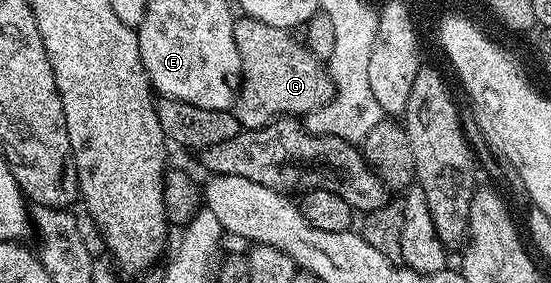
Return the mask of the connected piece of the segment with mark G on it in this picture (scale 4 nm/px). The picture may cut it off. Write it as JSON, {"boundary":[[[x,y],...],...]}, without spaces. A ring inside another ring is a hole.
{"boundary":[[[238,17],[233,24],[235,32],[235,48],[239,48],[241,76],[239,93],[232,109],[233,115],[239,120],[242,130],[257,130],[266,126],[274,118],[282,116],[308,116],[320,106],[326,106],[333,99],[333,77],[328,69],[323,68],[322,59],[316,58],[304,41],[297,42],[290,31],[271,28],[271,24],[255,22],[251,18]]]}

